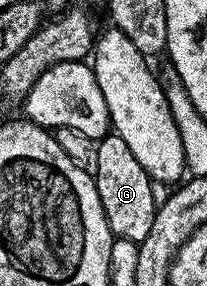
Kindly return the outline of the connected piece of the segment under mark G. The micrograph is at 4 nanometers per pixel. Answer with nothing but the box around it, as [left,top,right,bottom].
[93,131,156,242]

